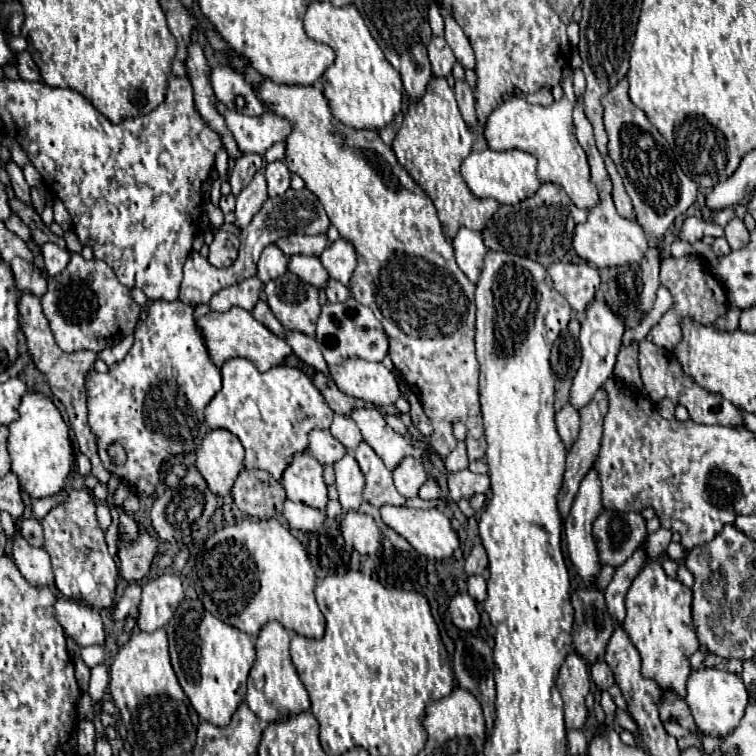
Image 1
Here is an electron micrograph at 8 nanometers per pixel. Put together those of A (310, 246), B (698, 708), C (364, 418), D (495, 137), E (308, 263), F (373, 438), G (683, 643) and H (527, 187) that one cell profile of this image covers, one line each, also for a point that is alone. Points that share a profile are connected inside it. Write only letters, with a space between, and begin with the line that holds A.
A
B
C F
D
E
G
H

